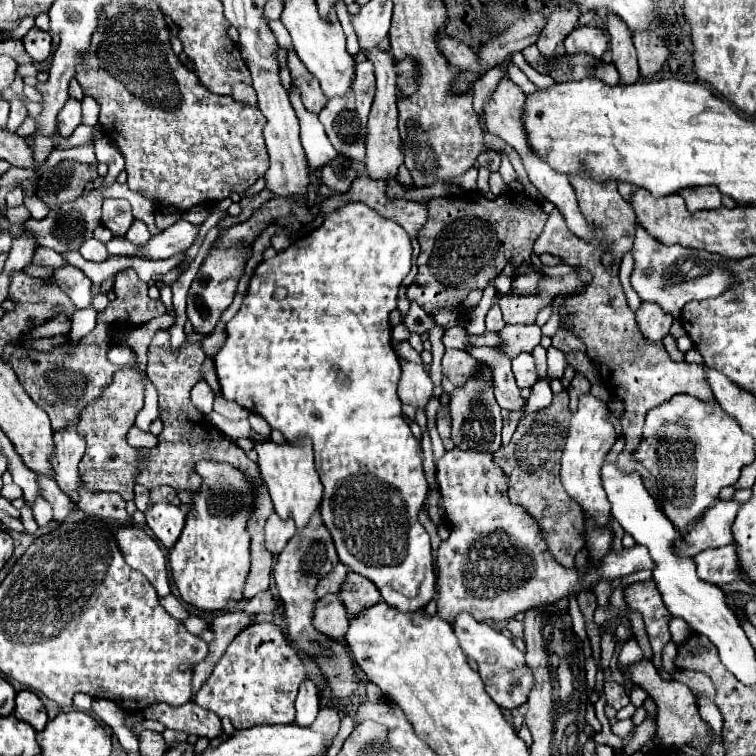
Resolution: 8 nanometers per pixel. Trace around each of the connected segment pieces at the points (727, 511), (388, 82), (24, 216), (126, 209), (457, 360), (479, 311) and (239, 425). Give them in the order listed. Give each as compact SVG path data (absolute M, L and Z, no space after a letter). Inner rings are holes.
M734 500L728 502L716 502L710 506L704 514L702 520L688 528L688 532L678 540L678 552L682 556L696 556L706 548L718 548L732 544L732 520L736 518L740 504Z
M374 48L372 52L366 52L366 58L374 64L376 72L376 96L372 102L372 110L366 124L366 176L372 180L390 180L396 178L398 168L404 164L402 160L402 142L398 136L396 120L398 120L398 108L396 108L396 74L394 74L394 62L388 52L380 52Z
M16 206L16 208L8 208L6 216L12 224L24 224L30 218L30 212L26 206Z
M104 200L102 224L114 230L114 236L126 236L132 220L134 218L130 214L130 204L126 200Z
M446 348L442 358L442 372L450 378L454 386L464 386L468 376L474 376L478 372L478 364L472 356L468 356L464 350L452 350Z
M491 280L487 288L483 292L483 297L477 307L471 312L466 328L471 333L482 334L486 331L485 317L491 306L495 295L494 280Z
M212 411L208 417L220 432L224 432L224 434L234 440L249 437L251 426L247 418L242 420L230 420L214 411Z

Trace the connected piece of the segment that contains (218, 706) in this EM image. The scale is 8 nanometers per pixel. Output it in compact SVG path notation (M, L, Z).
M254 622L232 640L226 654L218 660L210 678L202 684L194 702L200 704L202 708L216 712L220 718L228 716L232 720L232 726L238 730L252 728L258 724L292 724L294 722L294 700L296 700L298 686L302 680L306 680L306 668L298 652L290 646L282 628L274 622Z

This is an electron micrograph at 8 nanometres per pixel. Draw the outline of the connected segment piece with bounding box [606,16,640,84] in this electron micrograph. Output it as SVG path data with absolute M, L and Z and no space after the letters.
M608 16L606 28L610 34L610 50L614 54L614 66L620 72L622 84L634 84L640 76L638 62L636 62L636 50L632 44L632 32L618 20L618 16Z

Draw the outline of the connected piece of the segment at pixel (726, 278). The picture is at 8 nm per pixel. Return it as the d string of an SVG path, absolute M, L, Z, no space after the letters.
M636 224L632 256L634 256L634 272L630 276L630 284L640 296L640 300L658 304L664 312L670 312L674 318L680 316L680 310L684 308L686 302L716 298L732 284L732 272L724 268L726 262L720 256L714 256L706 250L684 248L678 244L666 246L654 240L640 224Z

